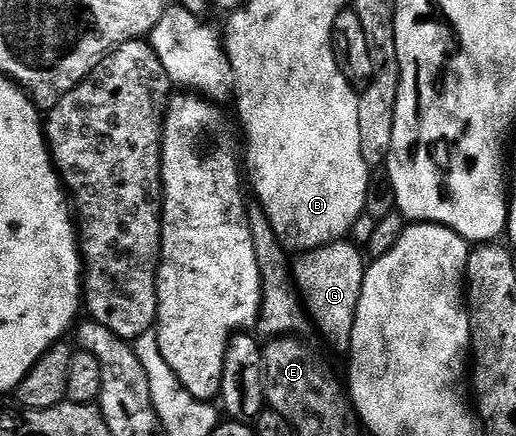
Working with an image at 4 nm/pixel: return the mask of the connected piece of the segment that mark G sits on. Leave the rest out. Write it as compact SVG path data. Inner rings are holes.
M346 240L335 241L331 245L322 245L320 249L312 249L304 252L303 257L293 265L293 276L295 287L299 290L299 296L303 298L303 304L309 314L313 325L323 332L323 337L335 349L350 350L351 336L353 335L353 323L357 315L357 303L361 299L361 287L363 286L363 275L365 272L365 257L353 246L347 245Z

